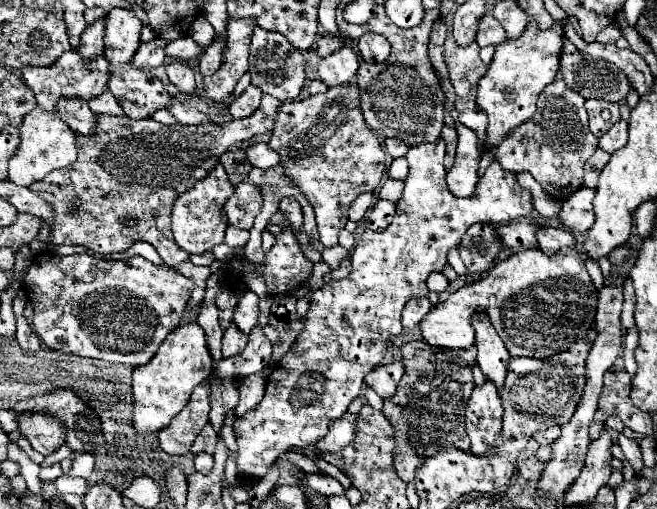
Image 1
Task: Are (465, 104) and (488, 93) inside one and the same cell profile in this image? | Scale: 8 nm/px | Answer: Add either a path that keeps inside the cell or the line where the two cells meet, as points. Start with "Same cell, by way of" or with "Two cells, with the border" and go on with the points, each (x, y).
Two cells, with the border (482, 145), (488, 141), (487, 117), (484, 112), (480, 111), (476, 95), (478, 92), (477, 84), (487, 73), (488, 67)

